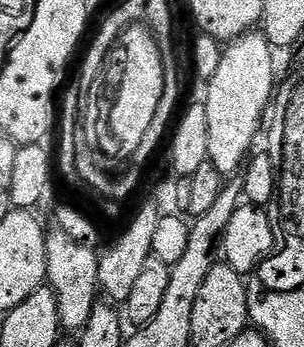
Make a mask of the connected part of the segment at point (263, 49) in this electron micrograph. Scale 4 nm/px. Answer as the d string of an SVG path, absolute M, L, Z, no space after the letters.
M264 32L244 33L224 46L219 69L207 81L209 90L203 98L207 111L207 151L210 163L223 175L236 174L254 152L253 140L260 129L262 132L267 110L275 97L273 56L275 50Z

